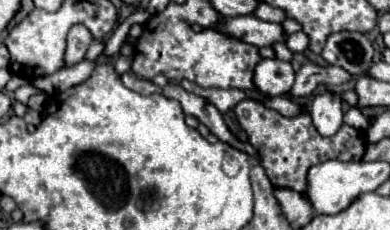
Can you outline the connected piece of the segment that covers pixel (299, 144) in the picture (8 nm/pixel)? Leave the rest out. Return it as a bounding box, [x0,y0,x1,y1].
[234,98,366,192]

